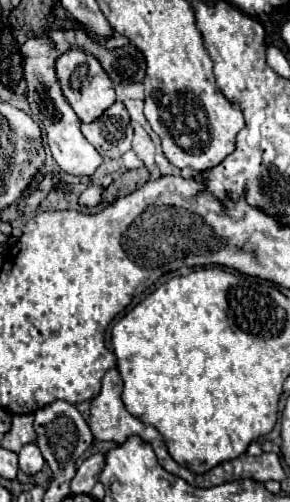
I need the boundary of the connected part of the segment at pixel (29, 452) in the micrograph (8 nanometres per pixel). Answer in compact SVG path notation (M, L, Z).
M33 442L31 444L25 444L19 450L19 468L25 474L37 474L43 468L43 464L45 464L43 454L41 454L41 450Z

